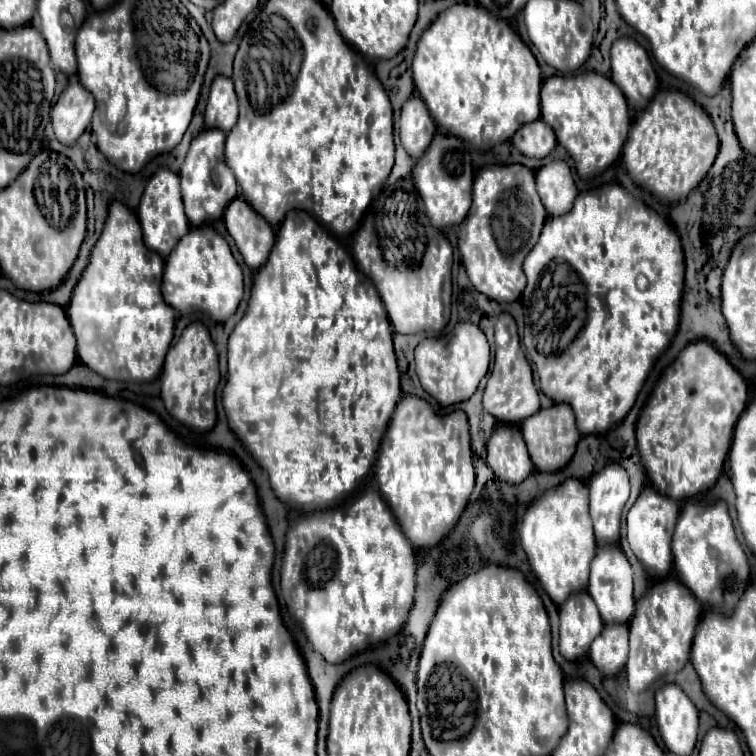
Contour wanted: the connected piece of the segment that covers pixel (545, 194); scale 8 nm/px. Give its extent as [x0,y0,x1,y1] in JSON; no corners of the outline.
[535,160,577,216]

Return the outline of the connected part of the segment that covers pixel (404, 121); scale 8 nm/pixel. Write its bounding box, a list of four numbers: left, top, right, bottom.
[399,94,437,160]

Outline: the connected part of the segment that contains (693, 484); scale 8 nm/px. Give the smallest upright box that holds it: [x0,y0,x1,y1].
[637,340,747,502]

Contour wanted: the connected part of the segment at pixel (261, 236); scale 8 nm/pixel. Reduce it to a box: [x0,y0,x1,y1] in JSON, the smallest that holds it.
[225,198,275,268]

